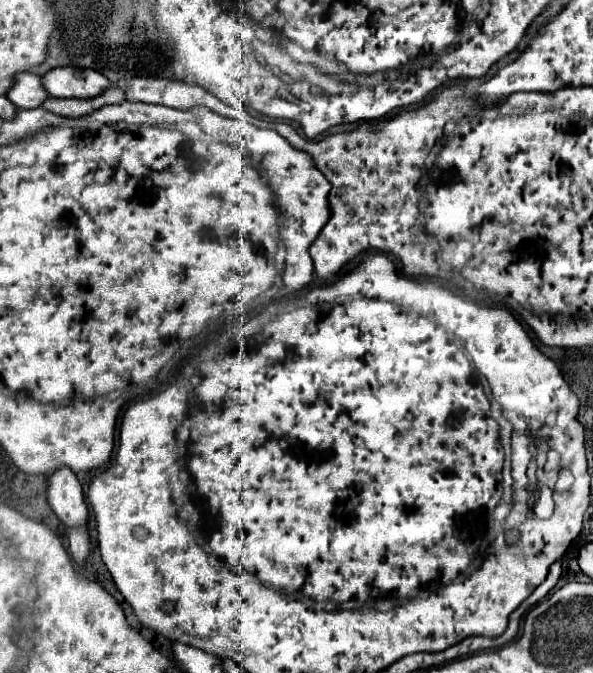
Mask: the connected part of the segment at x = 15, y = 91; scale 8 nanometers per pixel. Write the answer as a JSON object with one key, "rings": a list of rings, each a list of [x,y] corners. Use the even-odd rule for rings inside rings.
{"rings":[[[23,72],[17,76],[15,86],[7,92],[7,98],[17,108],[39,108],[43,100],[47,100],[47,90],[43,88],[41,76],[35,76],[31,72]]]}

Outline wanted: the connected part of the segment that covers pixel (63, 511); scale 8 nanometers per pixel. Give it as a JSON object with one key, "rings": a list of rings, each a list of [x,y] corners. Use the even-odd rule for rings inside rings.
{"rings":[[[59,468],[59,472],[51,472],[51,476],[47,476],[47,500],[65,526],[87,522],[83,490],[71,468]]]}

